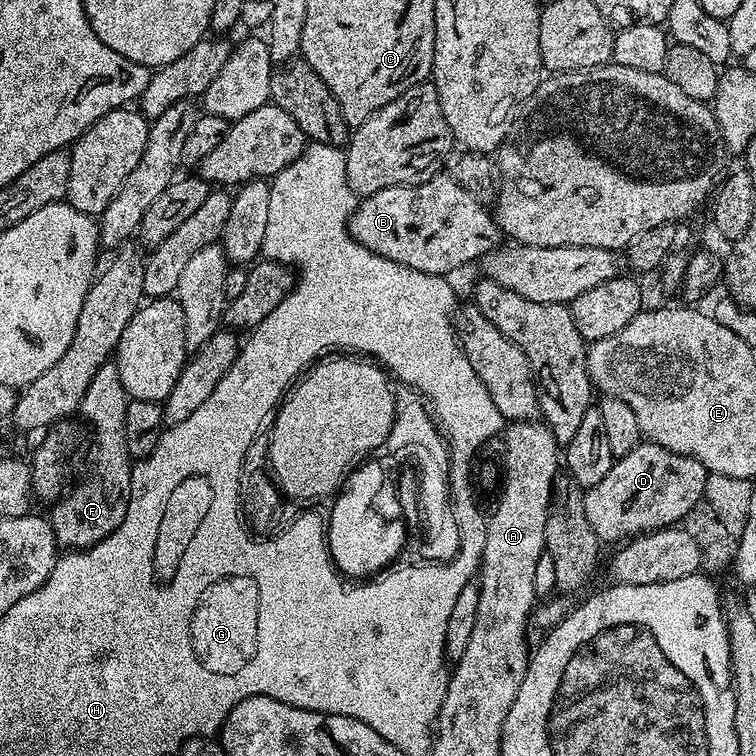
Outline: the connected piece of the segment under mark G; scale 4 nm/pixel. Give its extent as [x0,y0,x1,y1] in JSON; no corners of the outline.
[188,571,263,675]

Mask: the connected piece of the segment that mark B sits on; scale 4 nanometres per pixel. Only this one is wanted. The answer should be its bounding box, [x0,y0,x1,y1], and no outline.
[348,174,502,277]

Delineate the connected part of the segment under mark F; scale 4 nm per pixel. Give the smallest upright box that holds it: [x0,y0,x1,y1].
[50,362,134,550]

